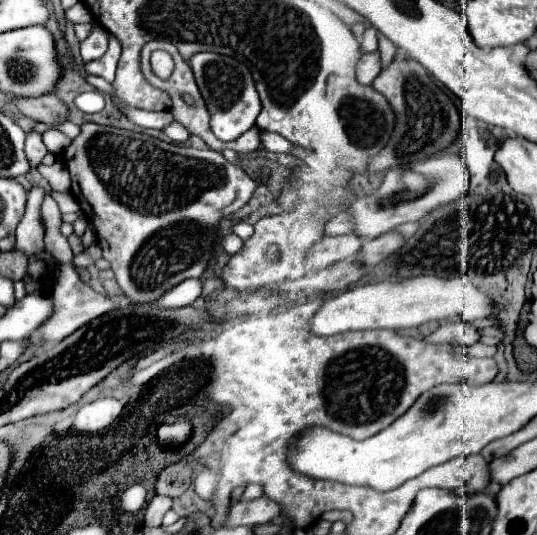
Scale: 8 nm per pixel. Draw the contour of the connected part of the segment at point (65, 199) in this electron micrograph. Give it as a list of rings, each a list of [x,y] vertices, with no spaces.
[[[51,192],[51,194],[57,200],[57,204],[59,204],[59,208],[61,208],[63,214],[65,212],[79,212],[81,210],[81,206],[77,204],[77,200],[69,192]]]

